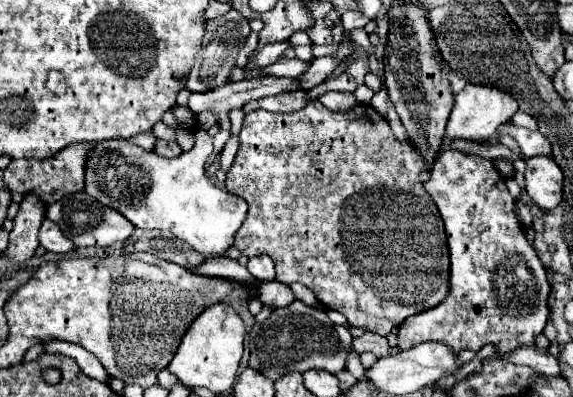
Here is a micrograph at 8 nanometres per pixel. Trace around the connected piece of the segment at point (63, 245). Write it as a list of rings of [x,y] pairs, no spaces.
[[[46,219],[46,233],[44,233],[44,229],[40,231],[40,245],[46,251],[54,251],[54,253],[68,253],[74,249],[72,241],[66,239],[60,233],[60,227],[56,227],[56,223],[52,223],[50,219]]]

